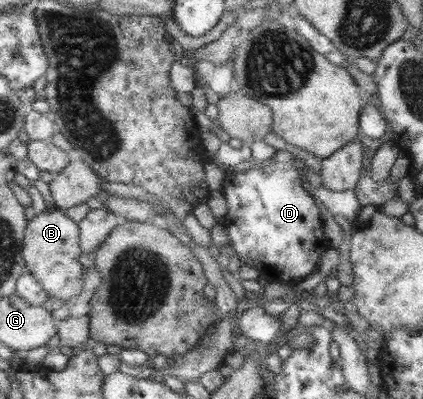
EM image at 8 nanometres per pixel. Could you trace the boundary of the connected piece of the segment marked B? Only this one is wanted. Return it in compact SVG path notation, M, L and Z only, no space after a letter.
M64 209L42 212L30 220L23 253L26 254L30 272L39 278L50 296L59 298L64 305L77 300L85 292L85 266L81 262L84 253L81 225L67 216Z

